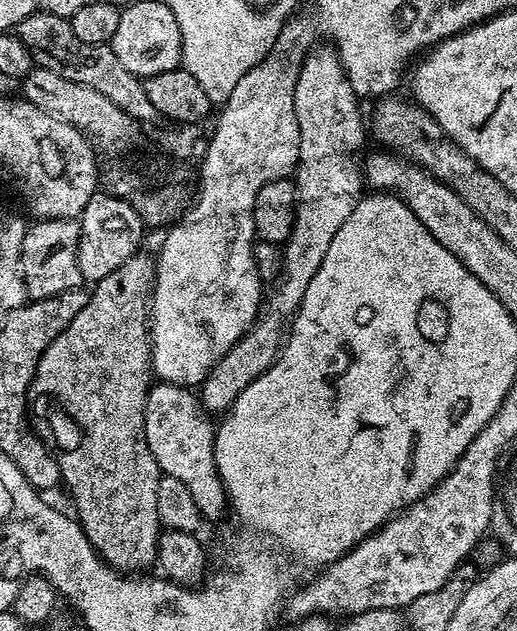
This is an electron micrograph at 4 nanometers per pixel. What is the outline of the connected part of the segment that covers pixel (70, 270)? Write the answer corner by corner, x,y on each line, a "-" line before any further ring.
39,220
23,233
23,249
19,252
23,285
31,300
44,300
80,287
84,283
79,269
79,222
73,220

